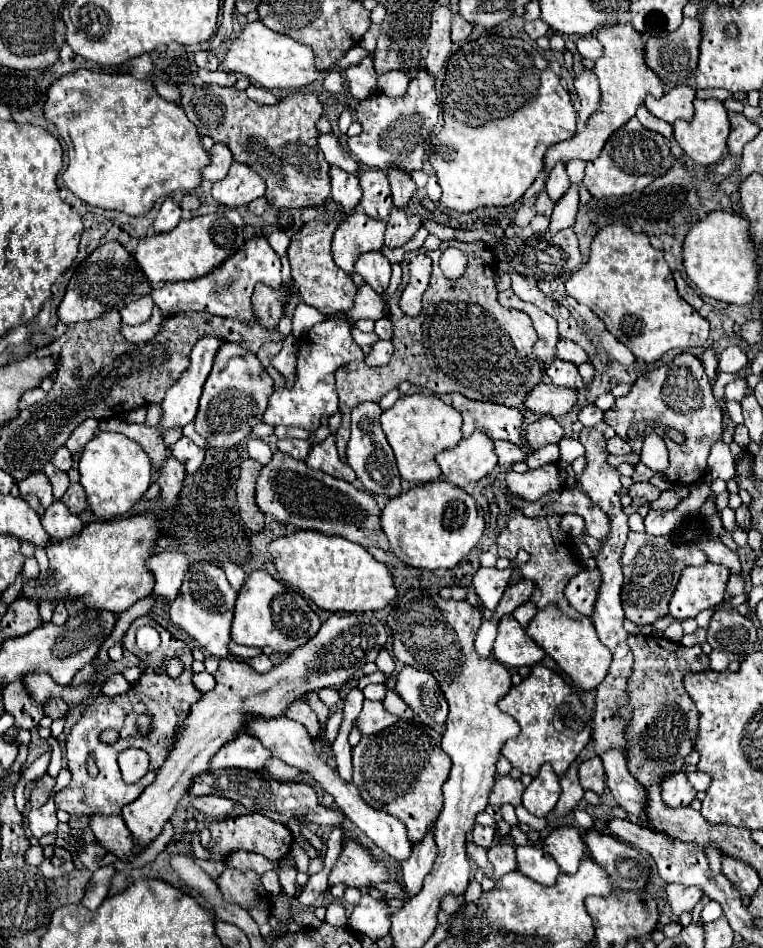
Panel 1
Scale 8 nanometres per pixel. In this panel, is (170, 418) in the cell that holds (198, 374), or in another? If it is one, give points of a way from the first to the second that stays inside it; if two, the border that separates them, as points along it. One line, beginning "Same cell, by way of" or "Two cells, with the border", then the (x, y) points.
Same cell, by way of (184, 396)

